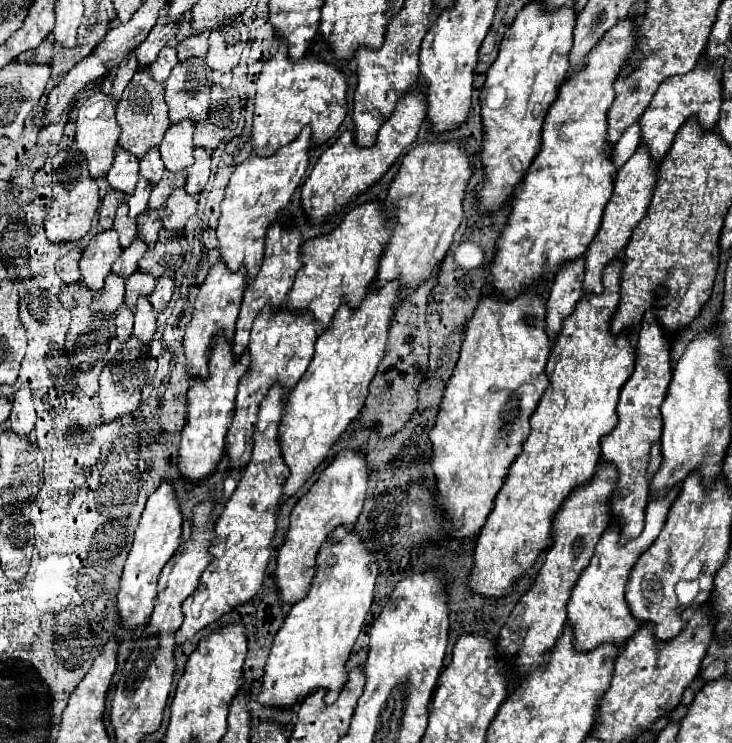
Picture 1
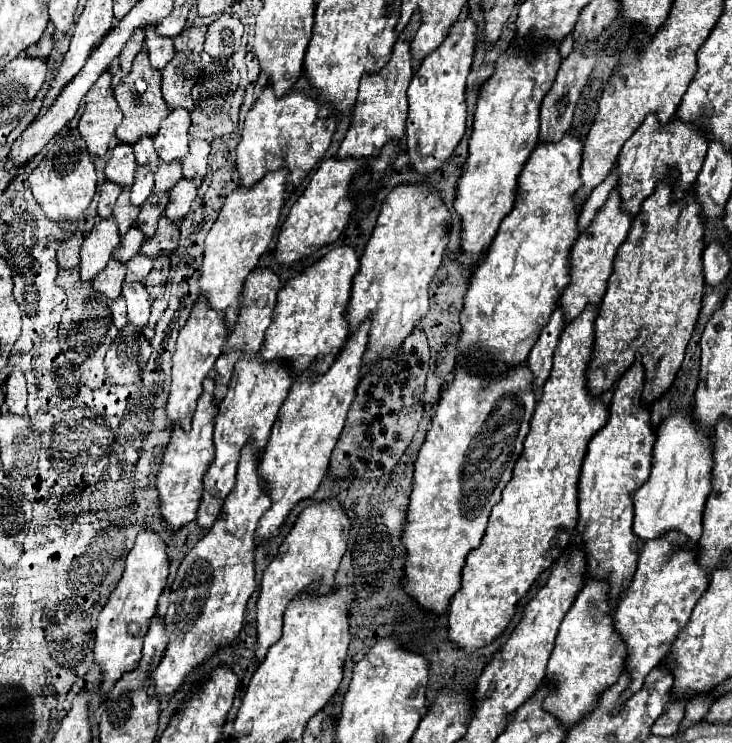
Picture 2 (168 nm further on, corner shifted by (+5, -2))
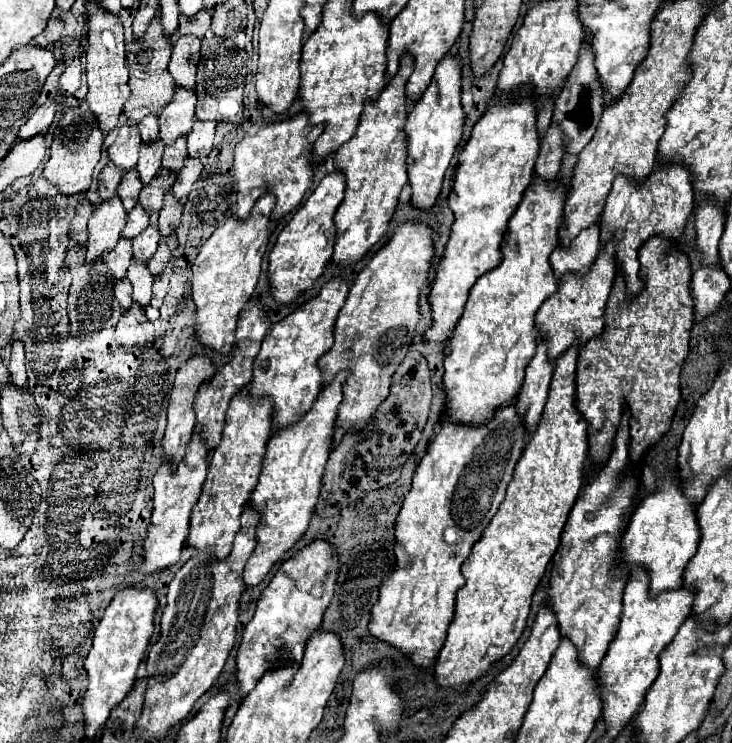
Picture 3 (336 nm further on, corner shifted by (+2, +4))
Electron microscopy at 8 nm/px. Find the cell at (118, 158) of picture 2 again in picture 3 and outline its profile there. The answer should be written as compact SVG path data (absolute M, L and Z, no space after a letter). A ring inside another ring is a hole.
M124 124L114 140L114 144L108 148L108 156L110 160L122 168L124 172L132 170L136 160L138 160L138 152L140 152L140 146L142 146L142 140L138 136L138 128L136 126L130 126L130 124Z

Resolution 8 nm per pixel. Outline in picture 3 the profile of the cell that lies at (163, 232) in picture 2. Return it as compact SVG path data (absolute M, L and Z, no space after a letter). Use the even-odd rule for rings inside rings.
M168 192L164 196L164 206L162 206L160 218L158 218L160 236L170 236L172 232L176 232L176 228L180 224L180 216L182 216L182 204L178 200L174 200L172 192Z

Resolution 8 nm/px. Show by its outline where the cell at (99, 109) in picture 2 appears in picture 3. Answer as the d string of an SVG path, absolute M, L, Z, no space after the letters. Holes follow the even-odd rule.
M88 6L88 48L86 48L86 78L88 78L88 94L86 102L90 112L96 116L100 130L114 130L122 106L130 96L128 90L128 72L126 72L126 52L124 52L124 36L120 36L120 20L110 16L110 12L102 12L102 8Z

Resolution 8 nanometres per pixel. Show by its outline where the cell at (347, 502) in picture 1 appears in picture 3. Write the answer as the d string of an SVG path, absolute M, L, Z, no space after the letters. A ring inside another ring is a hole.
M326 538L312 540L308 546L282 562L274 578L260 594L254 618L246 624L242 634L242 644L236 656L240 696L246 696L266 670L274 668L274 664L278 666L282 648L290 650L296 660L302 658L308 634L322 624L322 616L334 596L338 566L338 548Z

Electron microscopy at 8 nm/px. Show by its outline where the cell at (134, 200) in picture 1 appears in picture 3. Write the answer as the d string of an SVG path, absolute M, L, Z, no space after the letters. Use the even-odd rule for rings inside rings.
M158 142L158 144L144 144L140 148L140 158L138 158L136 170L140 174L142 184L148 184L158 174L162 152L164 152L164 144L162 142Z

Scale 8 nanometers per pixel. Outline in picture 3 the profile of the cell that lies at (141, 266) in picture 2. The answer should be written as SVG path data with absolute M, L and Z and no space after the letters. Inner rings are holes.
M154 214L150 218L150 226L132 240L132 244L134 244L134 260L136 262L148 262L154 256L158 240L160 240L156 224L158 224L158 214Z

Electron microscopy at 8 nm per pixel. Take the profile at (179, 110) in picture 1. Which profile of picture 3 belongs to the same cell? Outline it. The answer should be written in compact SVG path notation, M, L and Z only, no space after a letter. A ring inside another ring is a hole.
M196 36L178 38L172 44L172 58L168 64L168 72L176 80L176 86L188 90L196 88L200 50L202 50L202 40Z

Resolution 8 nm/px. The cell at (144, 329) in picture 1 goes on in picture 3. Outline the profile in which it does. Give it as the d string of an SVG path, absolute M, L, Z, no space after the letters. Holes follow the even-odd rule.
M130 264L128 268L128 280L134 286L134 294L132 300L140 306L148 306L150 304L150 294L152 294L152 282L154 276L150 274L146 264Z

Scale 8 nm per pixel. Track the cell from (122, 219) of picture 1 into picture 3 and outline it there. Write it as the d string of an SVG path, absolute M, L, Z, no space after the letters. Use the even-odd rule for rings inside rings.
M134 170L124 172L122 182L118 186L118 196L120 196L126 212L130 212L138 204L138 194L142 188L144 188L144 184L138 180L138 172L134 172Z

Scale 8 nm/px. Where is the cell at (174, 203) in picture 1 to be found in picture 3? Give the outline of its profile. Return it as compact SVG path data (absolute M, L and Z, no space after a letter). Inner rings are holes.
M188 158L184 168L178 172L178 178L176 178L174 186L172 186L172 194L174 194L176 200L182 202L190 194L190 190L194 186L194 182L198 180L200 172L202 172L202 162L194 160L194 158Z

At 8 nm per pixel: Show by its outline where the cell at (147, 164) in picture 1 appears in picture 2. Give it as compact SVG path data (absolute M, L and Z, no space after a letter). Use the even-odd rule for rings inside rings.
M151 136L139 138L139 142L137 142L133 148L135 148L135 158L137 158L137 164L139 164L139 166L143 166L143 164L153 164L153 162L157 162L157 158L159 158L159 156L155 154Z

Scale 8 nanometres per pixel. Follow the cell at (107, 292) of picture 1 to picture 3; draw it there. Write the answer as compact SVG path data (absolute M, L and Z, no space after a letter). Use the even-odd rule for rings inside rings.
M120 238L116 248L106 252L106 256L102 256L102 262L110 268L114 280L122 280L126 276L130 262L132 262L132 240Z

